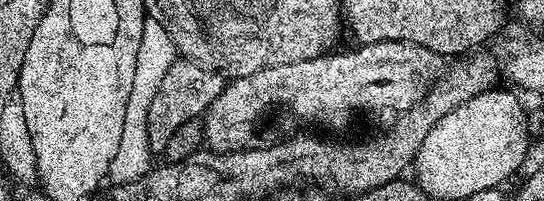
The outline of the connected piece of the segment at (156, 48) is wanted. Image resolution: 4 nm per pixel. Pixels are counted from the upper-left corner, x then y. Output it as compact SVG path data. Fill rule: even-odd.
M151 18L145 19L140 26L140 41L137 44L138 62L134 65L134 86L130 90L130 102L126 102L126 123L123 131L127 134L126 144L120 144L114 153L114 162L110 162L107 179L113 185L129 184L140 180L154 168L154 153L150 150L148 141L148 115L150 102L158 94L162 86L162 78L166 78L166 70L178 58L178 53L170 34L162 26L162 22Z

